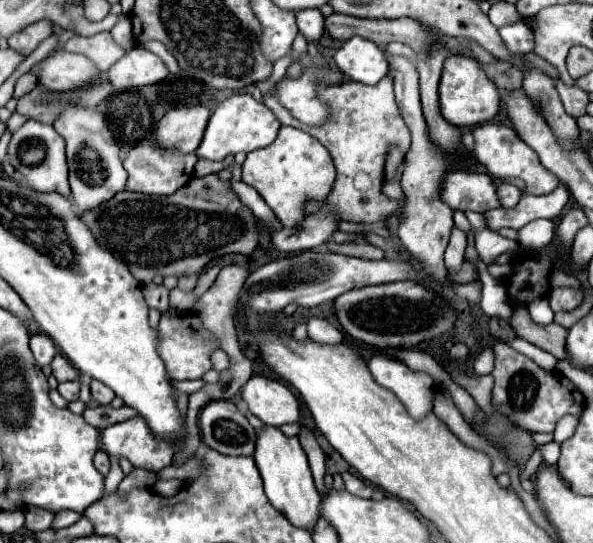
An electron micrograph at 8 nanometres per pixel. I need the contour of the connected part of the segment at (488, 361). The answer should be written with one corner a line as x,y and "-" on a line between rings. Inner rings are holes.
488,347
486,351
482,351
478,357
476,357
476,361
474,361
474,373
478,373
478,375
488,375
488,373
492,373
492,367
494,367
494,351
492,351
492,347

